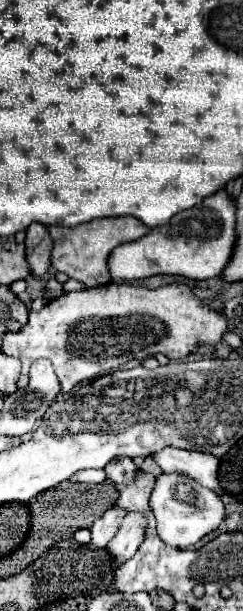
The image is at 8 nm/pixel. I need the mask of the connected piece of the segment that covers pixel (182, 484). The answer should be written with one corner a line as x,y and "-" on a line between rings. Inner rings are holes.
160,475
150,497
150,507
158,521
158,535
162,537
162,541
178,549
196,545
202,537
216,531
226,517
224,503
214,491
202,489
198,483
190,481
190,477
182,475

